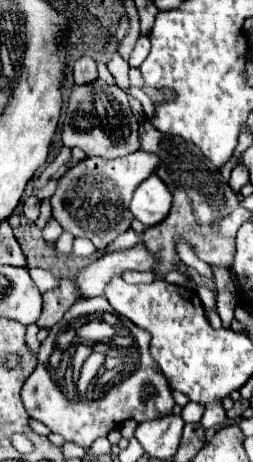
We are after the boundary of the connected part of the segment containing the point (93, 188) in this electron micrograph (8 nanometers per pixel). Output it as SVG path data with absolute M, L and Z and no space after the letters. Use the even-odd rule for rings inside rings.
M137 150L133 154L127 154L127 156L121 156L121 158L113 158L113 160L107 160L107 158L85 158L77 164L73 164L59 180L57 180L57 190L51 198L51 206L53 206L53 218L63 226L65 232L71 232L75 238L77 236L85 236L85 238L91 238L91 242L95 244L97 250L105 248L107 244L111 244L121 232L125 232L129 228L129 202L131 202L131 196L135 192L135 188L147 180L153 172L155 172L155 166L159 166L159 158L155 158L155 154L151 152L145 152L145 150ZM77 192L77 198L81 202L81 206L85 208L85 212L89 212L91 216L95 216L95 206L91 204L95 200L95 194L99 196L99 200L103 202L113 202L115 206L121 206L125 210L125 222L121 222L119 226L115 228L107 228L103 234L93 234L89 232L87 228L83 228L77 220L73 220L73 196Z

